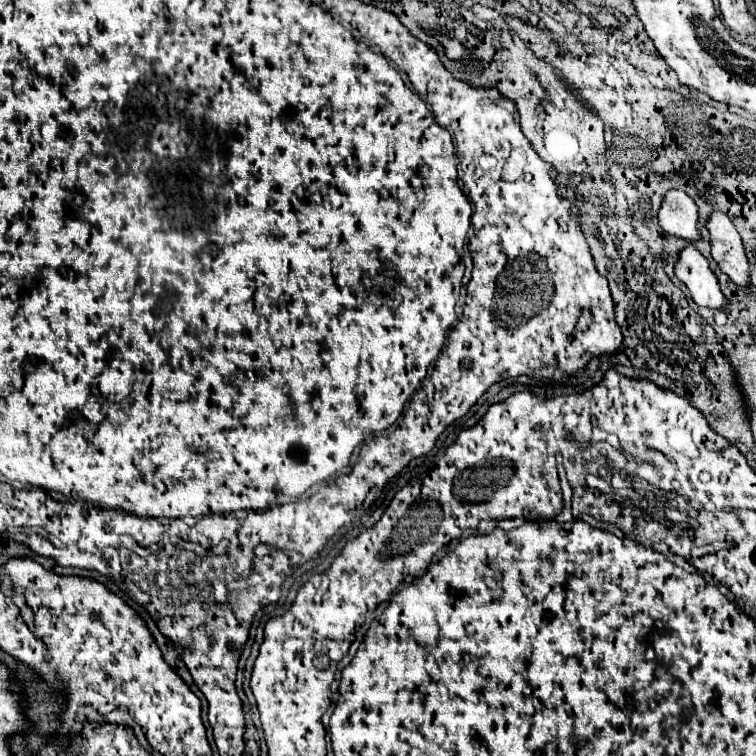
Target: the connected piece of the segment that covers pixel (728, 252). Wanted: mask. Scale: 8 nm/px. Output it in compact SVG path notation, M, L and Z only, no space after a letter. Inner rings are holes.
M713 212L707 218L705 226L709 230L711 258L739 288L747 288L749 286L747 258L741 244L741 236L737 234L729 216L723 212Z

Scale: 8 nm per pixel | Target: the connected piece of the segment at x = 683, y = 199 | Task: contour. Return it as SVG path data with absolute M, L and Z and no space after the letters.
M667 190L659 208L659 224L667 234L697 240L697 206L685 190Z

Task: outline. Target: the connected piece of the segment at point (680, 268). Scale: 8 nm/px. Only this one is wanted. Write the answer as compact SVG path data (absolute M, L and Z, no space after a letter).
M687 244L679 252L679 260L675 264L675 276L687 286L693 302L705 308L723 308L727 306L727 298L719 290L717 276L709 268L709 262L695 248L695 244Z

